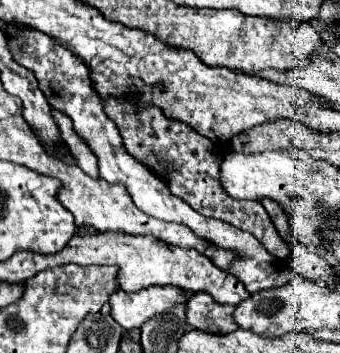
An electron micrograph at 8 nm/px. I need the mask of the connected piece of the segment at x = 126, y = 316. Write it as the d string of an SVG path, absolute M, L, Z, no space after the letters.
M158 286L158 288L144 288L138 292L122 292L116 290L110 296L112 318L124 328L140 328L144 320L166 312L172 304L185 302L184 291L174 286Z

